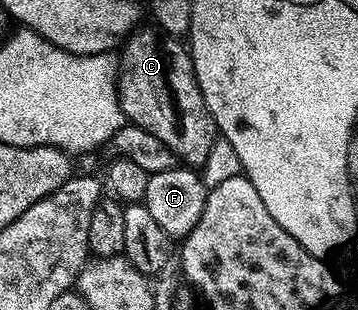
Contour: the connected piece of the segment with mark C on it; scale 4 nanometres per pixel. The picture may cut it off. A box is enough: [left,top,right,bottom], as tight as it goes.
[117,24,217,168]

